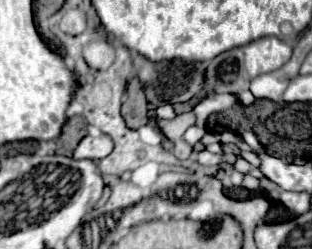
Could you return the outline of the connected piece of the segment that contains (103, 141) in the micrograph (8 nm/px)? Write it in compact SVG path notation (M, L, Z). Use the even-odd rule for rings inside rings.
M88 134L78 148L74 150L74 158L76 160L102 160L106 158L110 152L114 150L114 142L110 136L100 134L100 136L92 136Z

